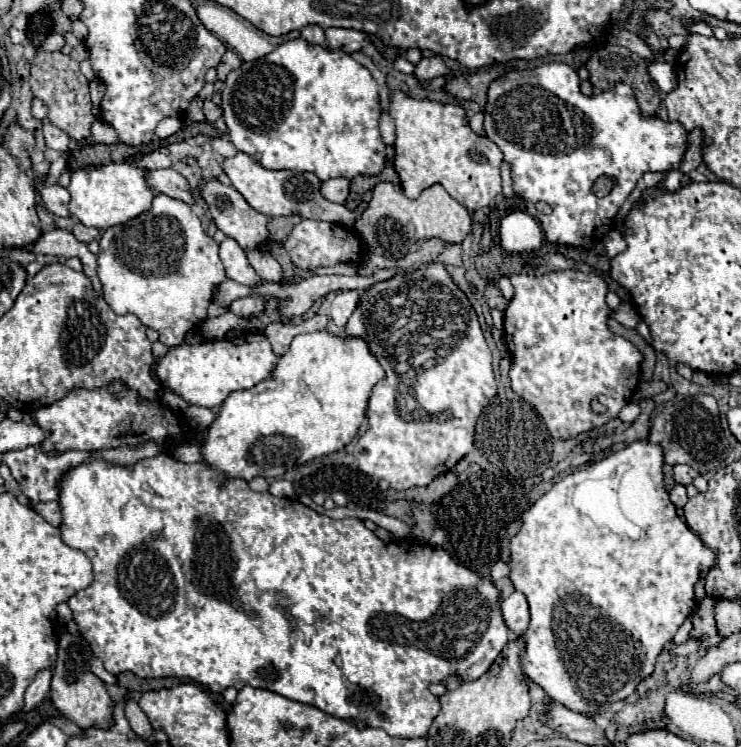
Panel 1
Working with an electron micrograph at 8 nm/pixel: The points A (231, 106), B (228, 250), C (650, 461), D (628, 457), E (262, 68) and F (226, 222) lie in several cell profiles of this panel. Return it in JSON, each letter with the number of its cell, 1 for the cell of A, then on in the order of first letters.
{"A":1,"B":2,"C":3,"D":3,"E":1,"F":4}

